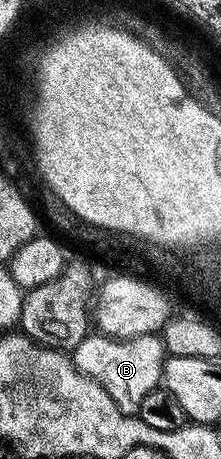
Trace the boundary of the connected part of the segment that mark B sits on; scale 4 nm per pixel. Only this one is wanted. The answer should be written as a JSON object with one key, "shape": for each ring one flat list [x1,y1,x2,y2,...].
{"shape":[[89,333,71,352,71,357,80,372,103,385,120,411,136,413,139,412,142,397,161,386,166,343,155,334,136,339,114,339,101,333]]}

